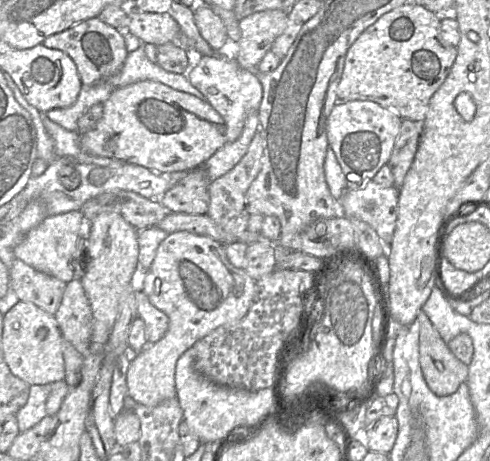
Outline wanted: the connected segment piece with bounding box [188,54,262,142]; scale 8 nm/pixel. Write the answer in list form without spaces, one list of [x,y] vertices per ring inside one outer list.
[[[215,54],[202,56],[198,65],[189,74],[188,81],[223,118],[226,125],[226,141],[237,140],[247,116],[251,112],[257,112],[262,99],[262,87],[257,78],[250,71],[240,68],[235,60]]]

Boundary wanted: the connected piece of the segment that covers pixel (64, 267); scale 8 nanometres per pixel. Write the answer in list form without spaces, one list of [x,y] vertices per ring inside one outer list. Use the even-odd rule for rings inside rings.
[[[80,210],[48,215],[25,235],[15,247],[14,255],[30,267],[68,283],[74,279],[71,261],[76,252],[80,230],[84,229],[84,222],[85,218]]]

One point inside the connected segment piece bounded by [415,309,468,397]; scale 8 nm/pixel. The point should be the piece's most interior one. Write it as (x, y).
(443, 373)

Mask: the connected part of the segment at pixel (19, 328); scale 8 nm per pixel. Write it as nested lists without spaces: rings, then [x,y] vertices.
[[[19,301],[4,315],[2,347],[13,375],[33,385],[51,385],[65,379],[63,336],[54,316],[31,302]]]

